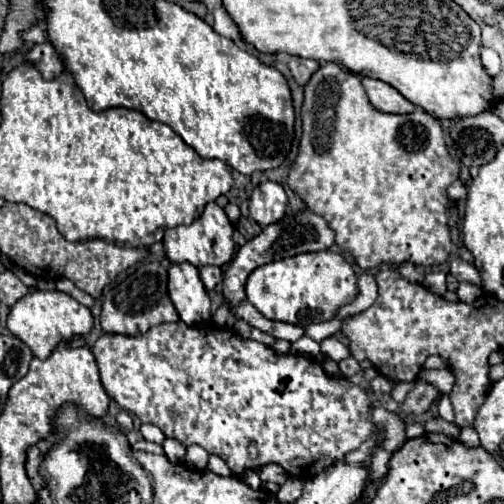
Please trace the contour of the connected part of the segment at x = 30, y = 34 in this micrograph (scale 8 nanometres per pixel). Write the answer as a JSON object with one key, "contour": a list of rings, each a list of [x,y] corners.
{"contour":[[[36,26],[30,28],[28,32],[22,32],[22,38],[28,42],[34,42],[34,44],[50,44],[46,32],[42,28],[36,28]]]}

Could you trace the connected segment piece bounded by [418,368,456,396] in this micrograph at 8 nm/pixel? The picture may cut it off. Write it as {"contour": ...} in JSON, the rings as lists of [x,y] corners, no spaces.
{"contour":[[[444,368],[444,370],[422,370],[418,378],[434,384],[440,390],[440,394],[446,394],[446,396],[450,396],[450,390],[454,388],[454,382],[456,382],[454,374],[448,368]]]}

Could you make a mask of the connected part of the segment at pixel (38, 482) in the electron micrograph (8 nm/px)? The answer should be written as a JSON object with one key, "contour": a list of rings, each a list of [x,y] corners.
{"contour":[[[32,446],[30,450],[28,450],[28,460],[26,460],[26,472],[28,472],[28,478],[30,478],[30,482],[34,484],[34,488],[36,490],[40,490],[42,486],[44,486],[44,478],[42,478],[42,474],[40,474],[40,466],[42,466],[42,452],[36,448],[36,446]]]}

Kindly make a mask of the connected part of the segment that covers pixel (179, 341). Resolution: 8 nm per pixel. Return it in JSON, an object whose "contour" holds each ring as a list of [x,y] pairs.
{"contour":[[[182,320],[180,322],[174,322],[174,324],[160,324],[160,326],[154,326],[150,328],[146,334],[138,336],[138,338],[130,338],[130,336],[120,336],[120,334],[104,334],[102,338],[96,340],[94,344],[94,356],[96,356],[96,362],[98,362],[98,368],[100,368],[100,378],[102,378],[102,384],[106,388],[106,392],[124,408],[128,410],[130,414],[138,416],[140,422],[150,422],[150,424],[156,424],[164,436],[170,436],[170,438],[178,438],[184,446],[188,444],[198,444],[202,446],[208,454],[216,454],[220,456],[234,474],[242,474],[244,470],[256,470],[256,468],[262,468],[264,464],[280,464],[290,476],[294,478],[312,478],[314,474],[318,474],[320,470],[324,470],[326,466],[334,464],[336,460],[342,460],[346,452],[352,452],[356,450],[368,436],[370,432],[376,428],[372,422],[370,422],[370,398],[368,394],[348,382],[346,378],[340,378],[340,376],[328,376],[322,366],[308,358],[308,356],[302,356],[302,354],[284,354],[284,356],[278,356],[274,354],[268,346],[260,344],[260,342],[254,342],[254,340],[242,340],[238,338],[232,330],[228,328],[218,328],[218,326],[204,326],[204,328],[190,328],[186,326]]]}

